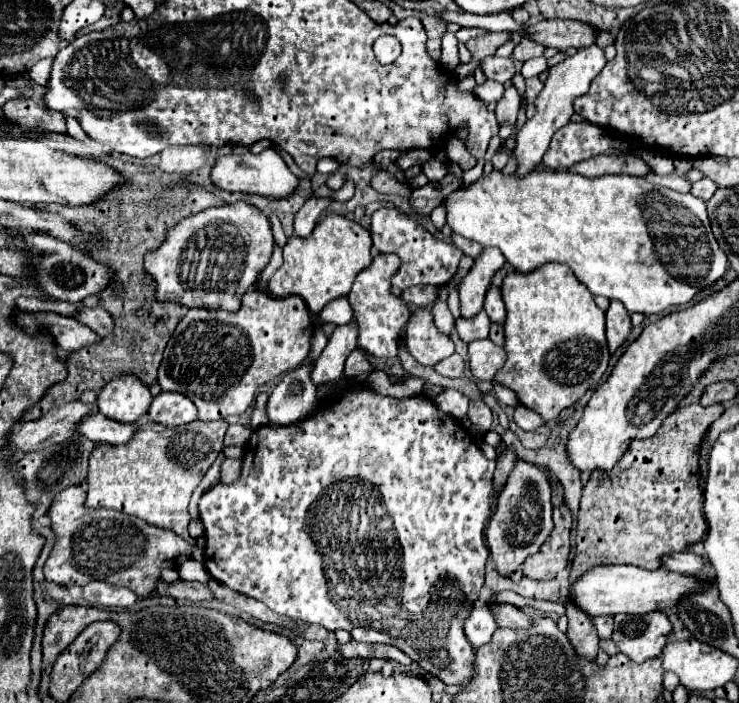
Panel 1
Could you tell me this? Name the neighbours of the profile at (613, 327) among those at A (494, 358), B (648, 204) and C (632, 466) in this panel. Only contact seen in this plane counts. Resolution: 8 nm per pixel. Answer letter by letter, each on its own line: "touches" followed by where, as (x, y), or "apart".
A: apart
B: touches (622, 304)
C: apart

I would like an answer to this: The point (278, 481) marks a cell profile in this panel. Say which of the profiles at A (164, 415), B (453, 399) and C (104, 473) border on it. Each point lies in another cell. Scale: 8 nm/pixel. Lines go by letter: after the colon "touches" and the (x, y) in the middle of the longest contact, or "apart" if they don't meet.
A: apart
B: touches (445, 412)
C: touches (204, 554)

